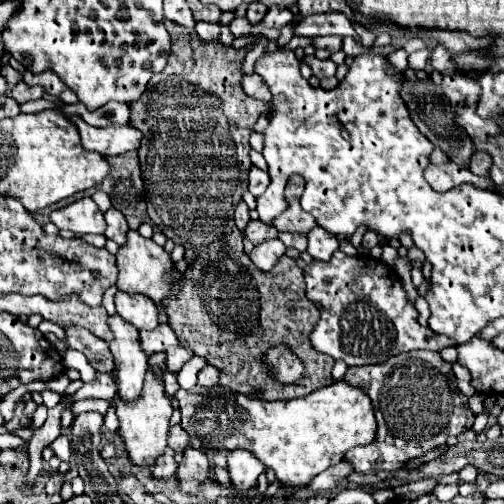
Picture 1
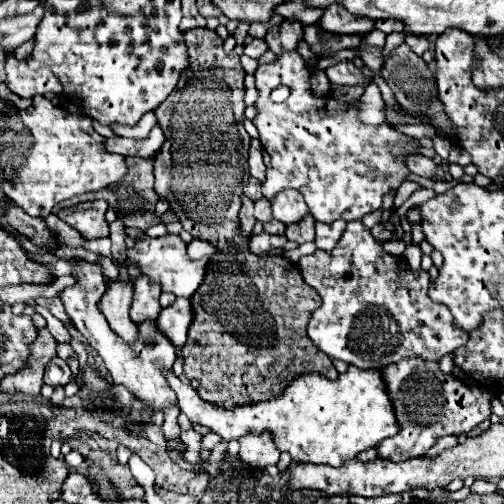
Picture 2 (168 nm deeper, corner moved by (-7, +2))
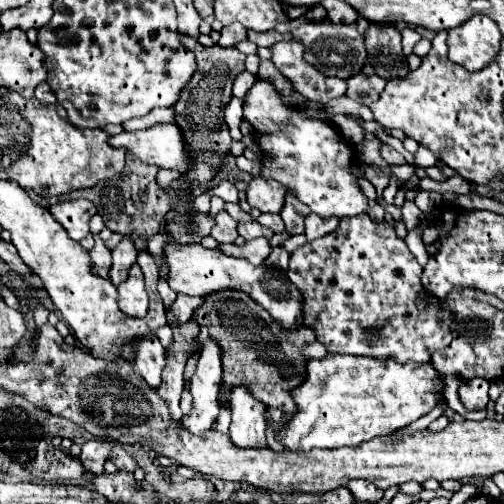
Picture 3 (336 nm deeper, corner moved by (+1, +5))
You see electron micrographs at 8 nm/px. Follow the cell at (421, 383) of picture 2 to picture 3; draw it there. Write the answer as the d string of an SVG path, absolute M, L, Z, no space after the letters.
M470 379L470 381L462 381L460 389L458 389L458 395L460 395L460 401L462 405L468 409L468 411L478 411L478 409L484 409L490 401L488 397L488 387L490 383L486 379Z

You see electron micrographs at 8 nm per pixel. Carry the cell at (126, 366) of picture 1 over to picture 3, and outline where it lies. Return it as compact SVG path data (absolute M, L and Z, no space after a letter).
M124 237L118 247L112 251L112 267L108 273L108 279L112 281L112 285L120 285L124 283L124 279L128 279L128 271L130 267L136 263L136 249L130 237Z

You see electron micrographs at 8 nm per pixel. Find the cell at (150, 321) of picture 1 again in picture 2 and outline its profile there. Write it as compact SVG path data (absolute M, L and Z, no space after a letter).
M140 276L134 280L134 300L132 300L132 306L130 306L130 318L132 322L140 324L140 322L146 322L146 320L152 320L152 318L158 318L160 314L160 284L158 282L152 282L150 278L146 276Z

